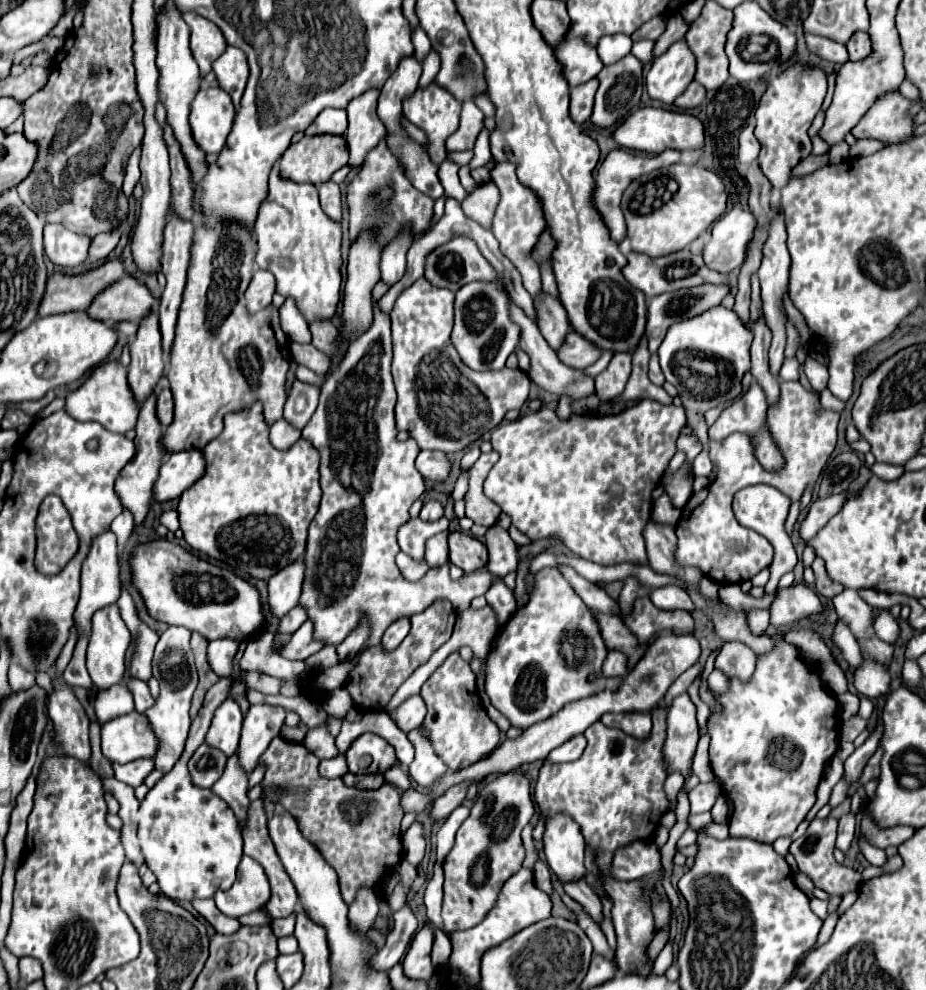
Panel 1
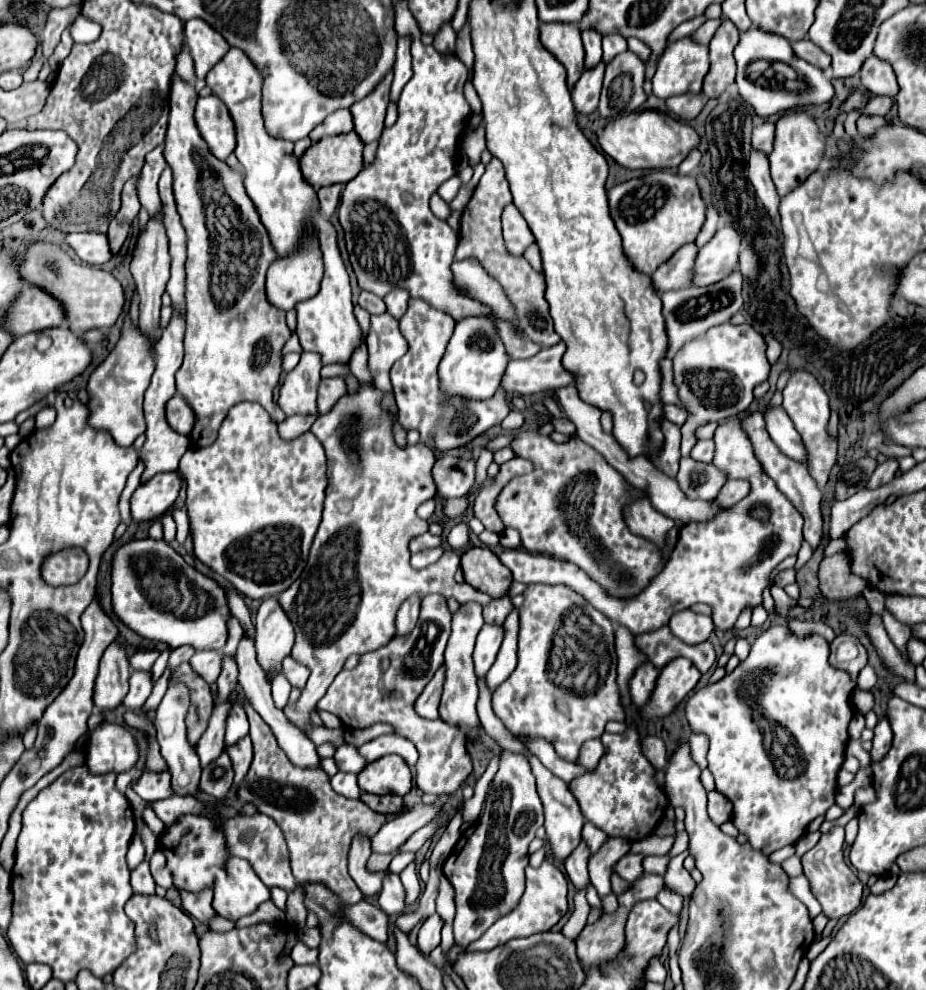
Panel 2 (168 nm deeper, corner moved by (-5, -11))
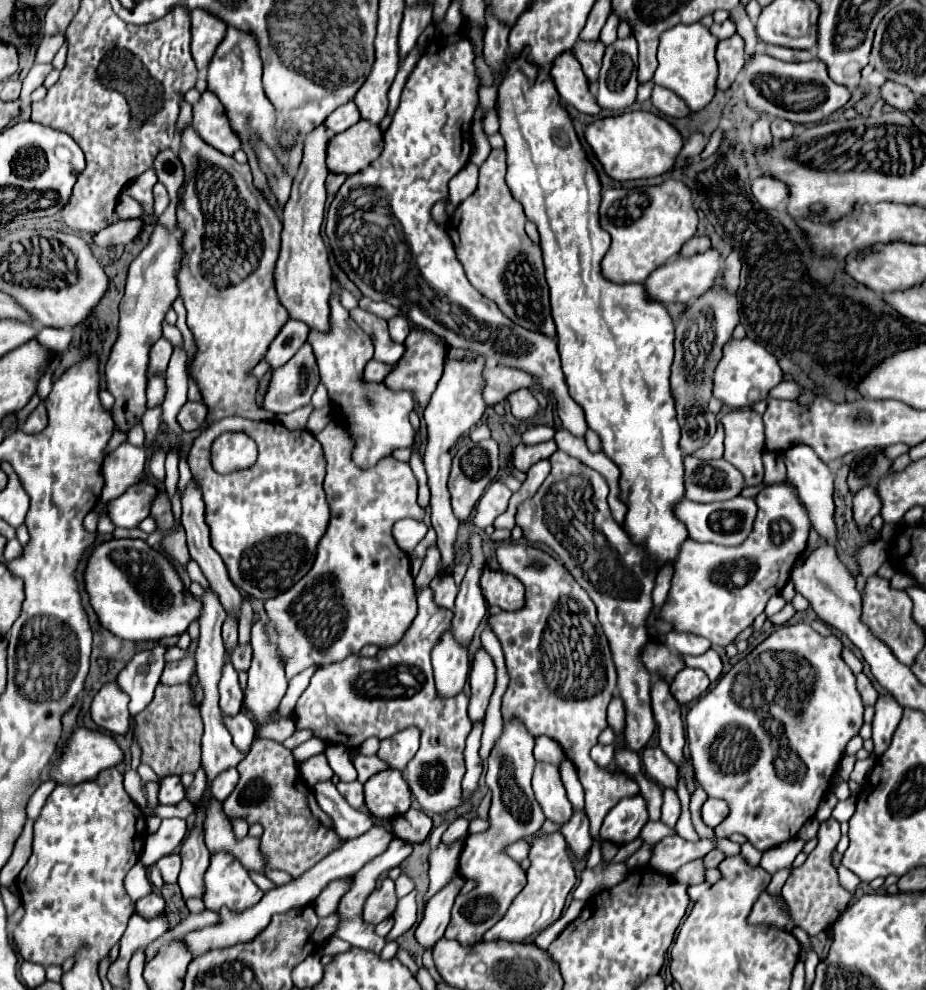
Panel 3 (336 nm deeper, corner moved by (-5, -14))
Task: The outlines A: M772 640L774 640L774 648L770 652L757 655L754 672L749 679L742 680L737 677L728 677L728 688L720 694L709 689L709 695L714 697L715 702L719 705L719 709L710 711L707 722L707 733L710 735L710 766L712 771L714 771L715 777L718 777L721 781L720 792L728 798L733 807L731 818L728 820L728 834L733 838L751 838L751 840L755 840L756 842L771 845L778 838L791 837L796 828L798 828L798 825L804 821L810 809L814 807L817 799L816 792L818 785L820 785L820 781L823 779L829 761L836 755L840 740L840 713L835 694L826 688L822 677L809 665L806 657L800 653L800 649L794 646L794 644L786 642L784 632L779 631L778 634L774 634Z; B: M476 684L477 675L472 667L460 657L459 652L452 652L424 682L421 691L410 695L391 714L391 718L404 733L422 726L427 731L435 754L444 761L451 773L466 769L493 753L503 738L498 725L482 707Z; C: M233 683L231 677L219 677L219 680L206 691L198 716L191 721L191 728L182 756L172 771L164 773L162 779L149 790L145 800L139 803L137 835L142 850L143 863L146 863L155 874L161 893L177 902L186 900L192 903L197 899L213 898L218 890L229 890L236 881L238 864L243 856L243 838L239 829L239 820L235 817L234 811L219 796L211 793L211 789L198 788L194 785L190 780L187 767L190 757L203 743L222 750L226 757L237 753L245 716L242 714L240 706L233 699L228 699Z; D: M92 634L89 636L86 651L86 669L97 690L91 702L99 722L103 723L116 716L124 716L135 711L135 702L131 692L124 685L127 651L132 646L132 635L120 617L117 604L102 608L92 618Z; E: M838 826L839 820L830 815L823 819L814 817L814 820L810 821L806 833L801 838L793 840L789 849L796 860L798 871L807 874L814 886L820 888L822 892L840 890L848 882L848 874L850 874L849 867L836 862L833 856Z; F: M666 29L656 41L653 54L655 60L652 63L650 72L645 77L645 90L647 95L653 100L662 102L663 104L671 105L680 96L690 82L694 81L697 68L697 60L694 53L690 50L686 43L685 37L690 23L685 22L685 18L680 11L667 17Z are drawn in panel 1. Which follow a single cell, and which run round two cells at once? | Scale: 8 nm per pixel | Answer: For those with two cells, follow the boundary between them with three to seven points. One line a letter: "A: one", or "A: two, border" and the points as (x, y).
A: one
B: two, border (419, 692), (426, 708), (421, 725)
C: two, border (227, 699), (214, 711), (209, 728), (204, 736), (205, 742)
D: two, border (123, 683), (116, 683), (106, 690), (97, 692)
E: one
F: two, border (684, 39), (674, 41), (655, 57)

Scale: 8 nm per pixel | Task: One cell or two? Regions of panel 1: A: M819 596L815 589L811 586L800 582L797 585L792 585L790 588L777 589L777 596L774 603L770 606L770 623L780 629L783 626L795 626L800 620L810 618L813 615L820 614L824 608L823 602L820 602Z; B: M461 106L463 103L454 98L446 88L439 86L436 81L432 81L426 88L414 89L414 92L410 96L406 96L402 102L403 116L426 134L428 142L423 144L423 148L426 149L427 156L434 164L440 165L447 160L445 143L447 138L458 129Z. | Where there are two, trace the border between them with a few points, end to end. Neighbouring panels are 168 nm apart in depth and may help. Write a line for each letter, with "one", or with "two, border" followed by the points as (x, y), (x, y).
A: one
B: one

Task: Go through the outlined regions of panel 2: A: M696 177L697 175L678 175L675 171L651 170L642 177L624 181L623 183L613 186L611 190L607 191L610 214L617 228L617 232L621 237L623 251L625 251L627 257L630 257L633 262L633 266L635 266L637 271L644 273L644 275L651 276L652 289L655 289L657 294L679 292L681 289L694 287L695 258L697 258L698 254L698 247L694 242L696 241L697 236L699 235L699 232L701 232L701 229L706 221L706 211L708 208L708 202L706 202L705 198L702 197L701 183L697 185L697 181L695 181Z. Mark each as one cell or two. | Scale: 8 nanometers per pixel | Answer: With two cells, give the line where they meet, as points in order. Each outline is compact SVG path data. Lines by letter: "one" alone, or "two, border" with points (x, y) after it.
A: two, border (693, 243), (685, 244), (679, 248), (649, 275)

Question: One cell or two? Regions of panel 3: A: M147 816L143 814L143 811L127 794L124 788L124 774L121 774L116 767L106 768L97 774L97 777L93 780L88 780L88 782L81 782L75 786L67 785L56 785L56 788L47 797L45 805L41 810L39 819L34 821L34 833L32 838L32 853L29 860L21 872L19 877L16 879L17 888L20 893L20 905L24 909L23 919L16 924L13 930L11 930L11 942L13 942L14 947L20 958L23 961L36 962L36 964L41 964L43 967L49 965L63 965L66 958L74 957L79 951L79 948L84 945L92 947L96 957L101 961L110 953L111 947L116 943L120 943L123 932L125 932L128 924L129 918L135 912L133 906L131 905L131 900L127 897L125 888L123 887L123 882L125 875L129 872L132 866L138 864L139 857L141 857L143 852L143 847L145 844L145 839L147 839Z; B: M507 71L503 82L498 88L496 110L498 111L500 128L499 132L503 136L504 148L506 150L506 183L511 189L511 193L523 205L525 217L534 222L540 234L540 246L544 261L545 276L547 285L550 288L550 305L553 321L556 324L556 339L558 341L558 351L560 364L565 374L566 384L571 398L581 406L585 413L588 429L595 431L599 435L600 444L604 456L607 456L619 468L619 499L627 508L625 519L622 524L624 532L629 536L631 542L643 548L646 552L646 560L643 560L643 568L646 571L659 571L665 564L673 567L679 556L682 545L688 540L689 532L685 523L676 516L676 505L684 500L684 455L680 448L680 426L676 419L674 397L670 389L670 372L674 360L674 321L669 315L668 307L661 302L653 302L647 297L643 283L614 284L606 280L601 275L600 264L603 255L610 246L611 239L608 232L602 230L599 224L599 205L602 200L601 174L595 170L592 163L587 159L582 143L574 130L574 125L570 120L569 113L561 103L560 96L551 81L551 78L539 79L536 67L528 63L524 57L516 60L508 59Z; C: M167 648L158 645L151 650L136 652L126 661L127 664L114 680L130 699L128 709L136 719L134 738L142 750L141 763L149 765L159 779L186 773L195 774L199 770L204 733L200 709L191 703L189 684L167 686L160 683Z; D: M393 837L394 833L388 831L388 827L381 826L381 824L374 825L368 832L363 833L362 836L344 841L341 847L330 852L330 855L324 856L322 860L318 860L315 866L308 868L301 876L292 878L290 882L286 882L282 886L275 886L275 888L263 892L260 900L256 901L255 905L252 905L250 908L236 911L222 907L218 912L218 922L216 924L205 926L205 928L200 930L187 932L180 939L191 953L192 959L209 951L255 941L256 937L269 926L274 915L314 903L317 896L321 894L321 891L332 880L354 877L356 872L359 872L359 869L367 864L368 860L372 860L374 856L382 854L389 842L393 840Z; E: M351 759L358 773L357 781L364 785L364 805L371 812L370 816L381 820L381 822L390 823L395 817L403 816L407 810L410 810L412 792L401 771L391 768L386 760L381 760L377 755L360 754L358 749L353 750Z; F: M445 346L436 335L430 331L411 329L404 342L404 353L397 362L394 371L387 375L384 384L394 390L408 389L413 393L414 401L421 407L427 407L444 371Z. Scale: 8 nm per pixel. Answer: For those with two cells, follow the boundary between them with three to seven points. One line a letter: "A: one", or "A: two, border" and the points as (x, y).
A: one
B: one
C: two, border (160, 683), (155, 688), (150, 702), (135, 715)
D: one
E: two, border (390, 768), (376, 772), (364, 785)
F: one

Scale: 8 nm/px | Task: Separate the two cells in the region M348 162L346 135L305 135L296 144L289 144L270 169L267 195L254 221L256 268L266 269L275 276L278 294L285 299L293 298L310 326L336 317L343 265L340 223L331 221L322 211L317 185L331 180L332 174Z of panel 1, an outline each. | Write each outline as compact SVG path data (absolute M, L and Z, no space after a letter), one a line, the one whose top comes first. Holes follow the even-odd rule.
M316 134L305 135L296 144L289 144L278 160L280 175L293 182L319 185L331 180L332 174L349 162L349 147L346 135Z
M274 163L269 172L267 195L259 206L253 230L257 241L256 268L266 269L275 276L278 294L285 299L294 299L308 325L311 326L317 321L332 321L332 318L336 317L336 308L341 298L342 231L339 221L331 221L322 211L317 185L284 178L280 175L279 163Z

